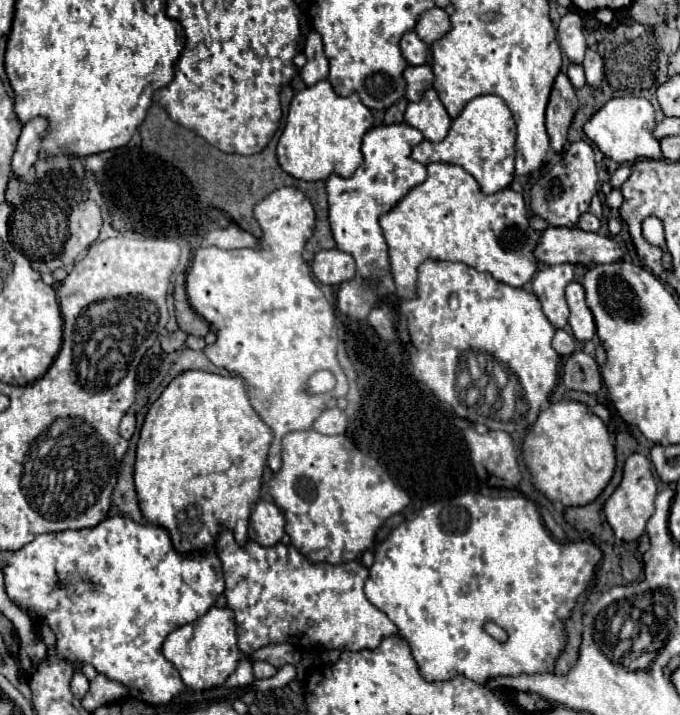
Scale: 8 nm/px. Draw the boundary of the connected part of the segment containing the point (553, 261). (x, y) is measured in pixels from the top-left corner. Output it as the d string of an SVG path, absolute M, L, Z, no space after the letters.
M550 227L542 233L536 257L546 265L600 265L618 261L622 257L622 249L612 237L604 237L600 233L586 233L576 227Z

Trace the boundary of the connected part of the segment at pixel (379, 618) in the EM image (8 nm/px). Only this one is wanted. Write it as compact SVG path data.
M222 529L220 535L218 535L218 541L216 541L216 555L220 557L222 561L222 567L224 567L224 577L226 577L226 601L228 601L228 607L236 613L236 631L238 631L238 647L242 653L250 655L254 651L258 651L260 647L268 645L268 643L292 643L294 647L312 647L312 645L324 645L326 649L340 649L340 651L372 651L376 649L376 645L380 645L382 637L388 637L388 635L394 635L398 633L396 625L392 625L392 621L388 621L388 617L384 617L384 613L380 613L366 597L364 597L364 581L368 579L368 569L360 563L360 561L350 561L350 563L340 563L340 565L330 565L330 563L312 563L308 561L302 553L298 553L292 545L284 545L284 543L278 543L274 547L262 547L258 543L248 543L246 547L238 547L236 541L234 541L234 535L228 531L228 529Z

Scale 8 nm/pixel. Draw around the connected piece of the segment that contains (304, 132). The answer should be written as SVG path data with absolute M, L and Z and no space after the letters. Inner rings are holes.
M320 81L314 87L306 87L292 99L286 127L276 145L278 163L288 175L302 181L326 181L332 173L352 177L364 161L360 143L370 127L372 113L356 95L340 97L328 81Z

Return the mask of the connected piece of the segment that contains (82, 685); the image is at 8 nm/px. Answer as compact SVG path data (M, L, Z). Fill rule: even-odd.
M74 671L72 679L70 679L70 689L72 689L72 693L74 693L78 699L84 697L84 693L88 691L88 679L84 677L82 671Z

